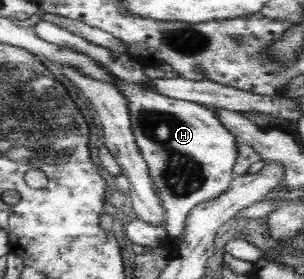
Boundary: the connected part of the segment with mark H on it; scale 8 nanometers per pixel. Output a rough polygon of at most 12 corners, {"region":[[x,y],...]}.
{"region":[[51,21],[129,103],[168,236],[230,190],[239,150],[214,107],[149,87],[131,56]]}

